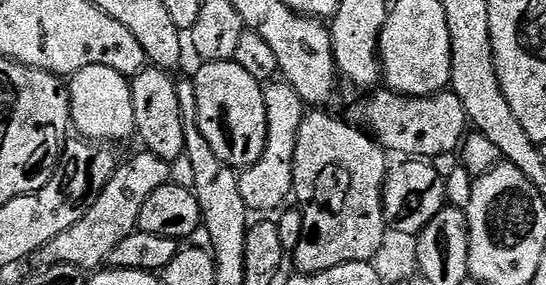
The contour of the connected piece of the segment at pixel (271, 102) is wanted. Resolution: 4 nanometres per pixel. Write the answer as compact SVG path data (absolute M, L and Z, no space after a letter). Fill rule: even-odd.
M272 82L264 88L266 118L268 119L268 137L266 150L253 168L245 168L239 173L241 196L249 213L272 212L285 207L284 199L293 195L292 167L294 150L298 142L298 130L306 115L306 105L292 87L283 82Z

